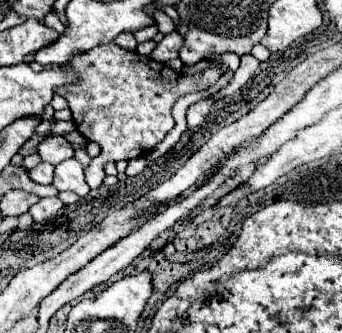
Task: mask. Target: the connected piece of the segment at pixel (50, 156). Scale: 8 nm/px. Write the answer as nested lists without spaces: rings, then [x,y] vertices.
[[[45,136],[37,146],[37,154],[41,156],[43,162],[55,166],[73,156],[73,146],[63,136]]]

